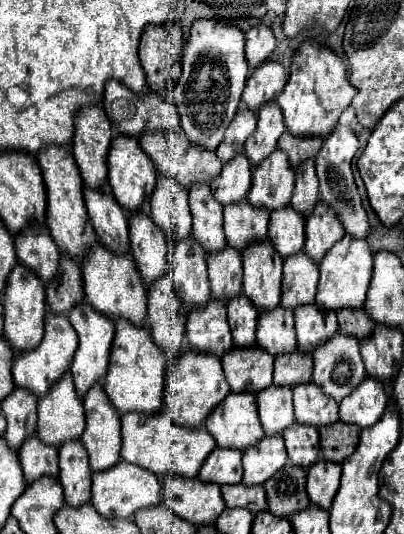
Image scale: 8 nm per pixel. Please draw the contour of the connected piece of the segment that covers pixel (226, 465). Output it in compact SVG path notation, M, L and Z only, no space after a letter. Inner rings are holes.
M215 448L205 464L201 466L201 472L197 476L201 482L209 484L241 484L243 468L241 468L241 452Z

